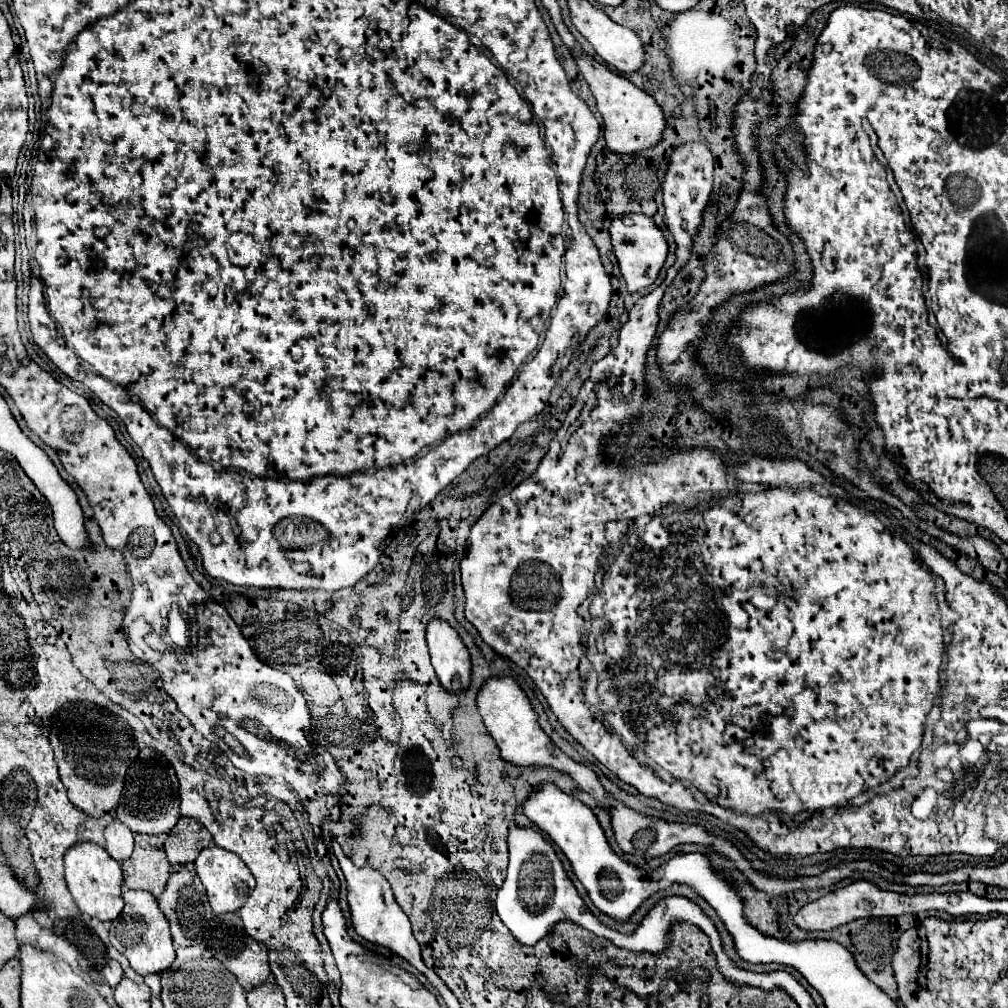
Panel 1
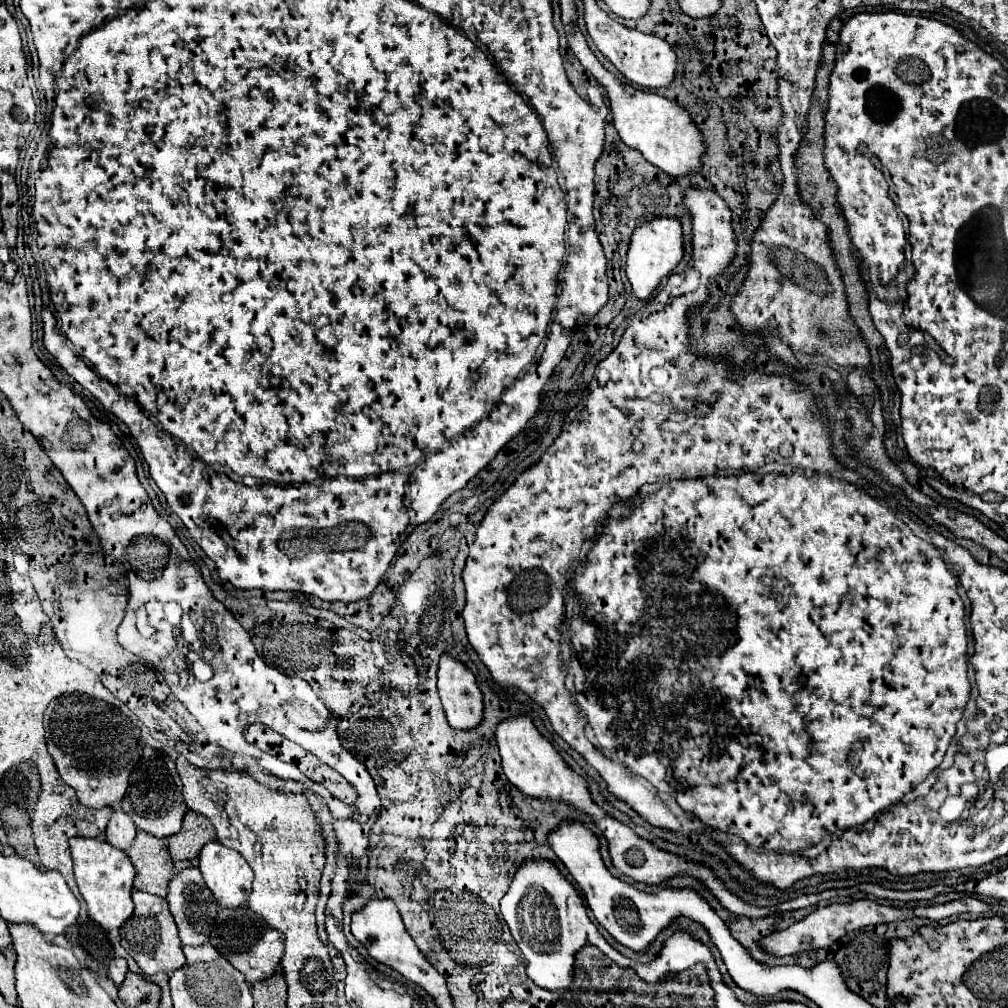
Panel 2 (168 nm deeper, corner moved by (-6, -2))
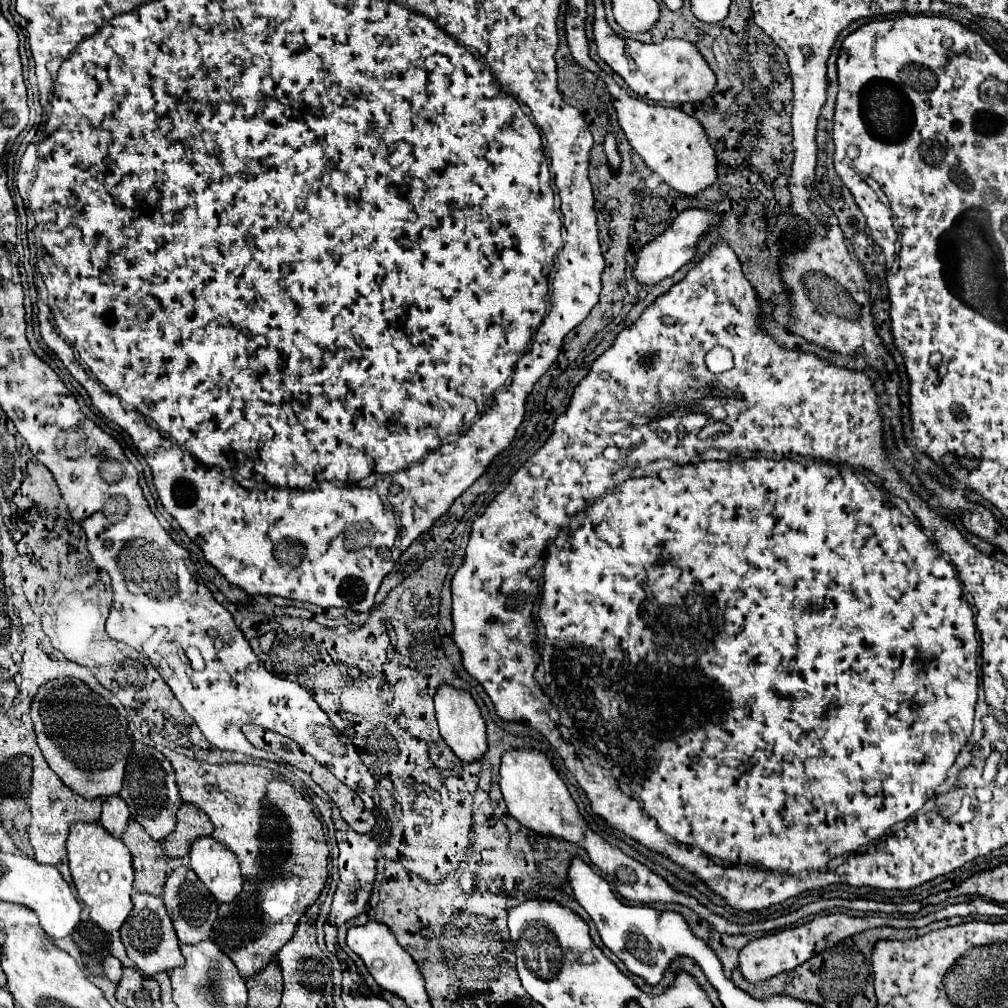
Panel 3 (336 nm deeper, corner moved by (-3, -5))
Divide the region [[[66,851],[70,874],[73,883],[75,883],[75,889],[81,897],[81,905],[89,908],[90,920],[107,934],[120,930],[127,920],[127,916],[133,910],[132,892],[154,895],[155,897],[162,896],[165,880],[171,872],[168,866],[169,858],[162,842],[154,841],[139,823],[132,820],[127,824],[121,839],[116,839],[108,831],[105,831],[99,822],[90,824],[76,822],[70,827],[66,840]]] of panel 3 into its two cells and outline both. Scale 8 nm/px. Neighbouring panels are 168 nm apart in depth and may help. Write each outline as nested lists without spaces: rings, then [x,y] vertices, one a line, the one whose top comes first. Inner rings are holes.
[[[132,820],[121,840],[131,852],[134,892],[162,896],[165,880],[171,872],[162,842],[154,841],[139,823]]]
[[[76,822],[70,827],[66,851],[75,889],[81,897],[81,905],[89,908],[90,920],[107,934],[120,930],[133,910],[134,870],[129,848],[123,840],[105,831],[99,822]]]

